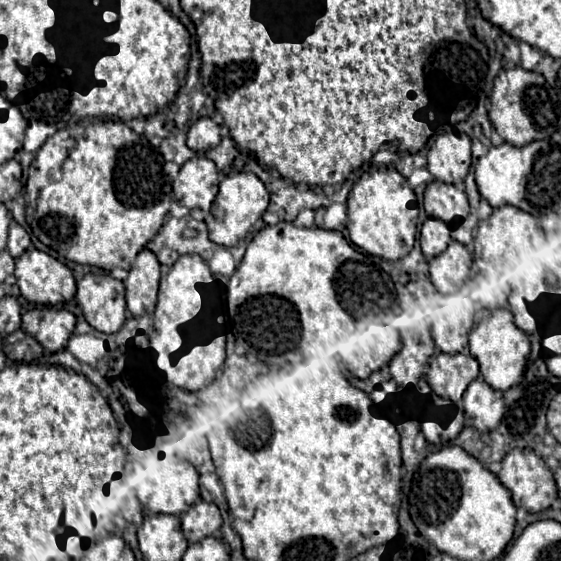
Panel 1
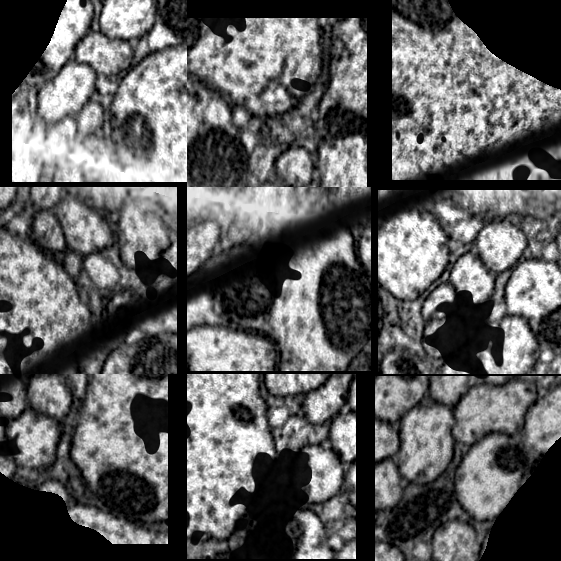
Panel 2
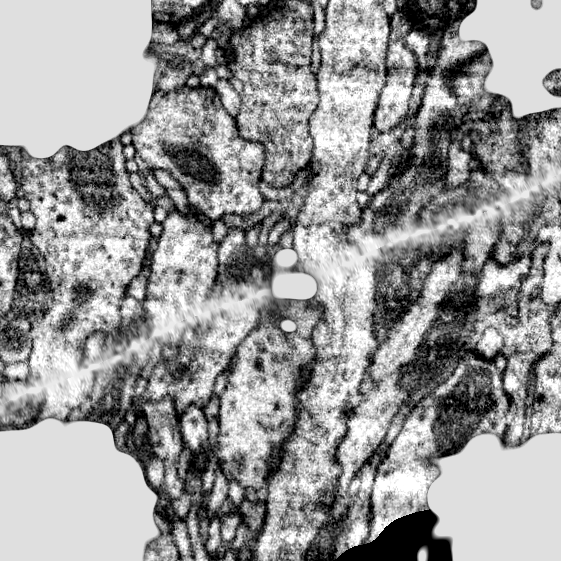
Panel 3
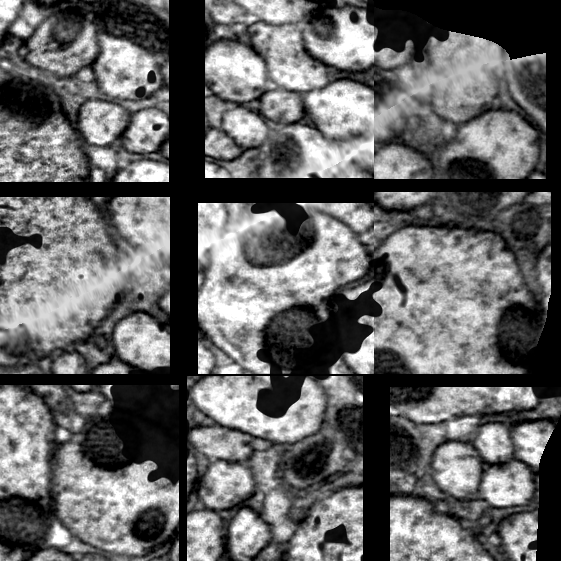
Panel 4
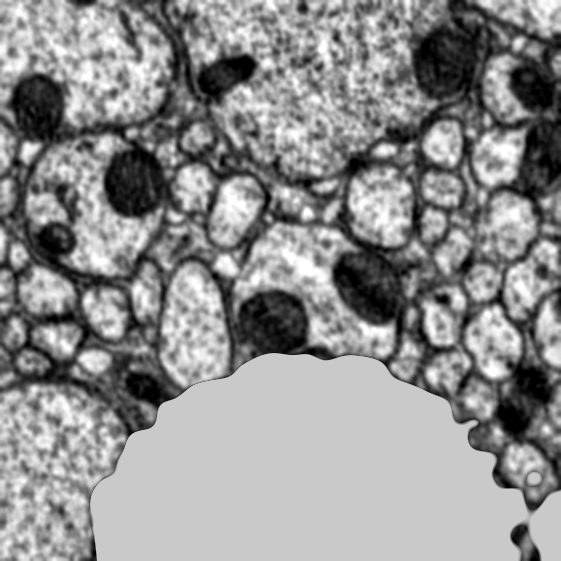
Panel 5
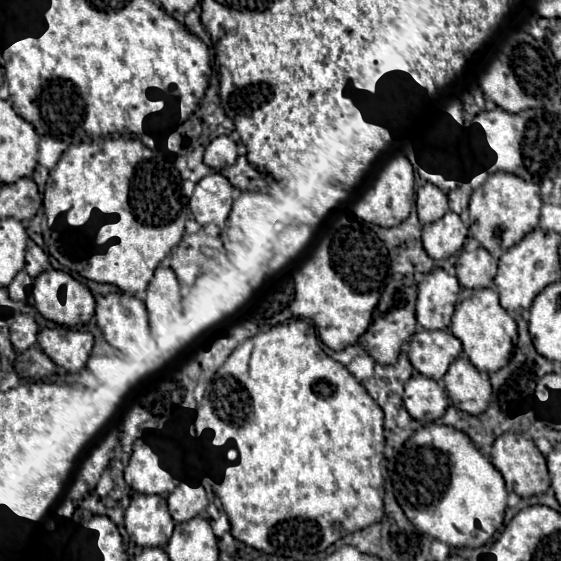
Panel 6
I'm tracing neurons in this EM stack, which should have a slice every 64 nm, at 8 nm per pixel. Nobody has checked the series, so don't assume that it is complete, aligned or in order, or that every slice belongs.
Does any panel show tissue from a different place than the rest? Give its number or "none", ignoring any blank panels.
3

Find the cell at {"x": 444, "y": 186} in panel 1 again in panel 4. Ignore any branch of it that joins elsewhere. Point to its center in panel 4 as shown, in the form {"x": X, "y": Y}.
{"x": 147, "y": 131}

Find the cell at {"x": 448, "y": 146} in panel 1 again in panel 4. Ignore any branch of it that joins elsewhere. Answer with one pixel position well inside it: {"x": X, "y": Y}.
{"x": 100, "y": 121}

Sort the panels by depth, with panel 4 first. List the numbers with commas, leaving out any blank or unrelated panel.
4, 2, 5, 1, 6

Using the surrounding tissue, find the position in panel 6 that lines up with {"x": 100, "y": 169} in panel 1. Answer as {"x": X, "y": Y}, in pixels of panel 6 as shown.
{"x": 116, "y": 189}

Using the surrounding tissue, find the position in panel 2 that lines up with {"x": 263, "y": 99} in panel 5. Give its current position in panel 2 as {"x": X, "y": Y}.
{"x": 397, "y": 145}

